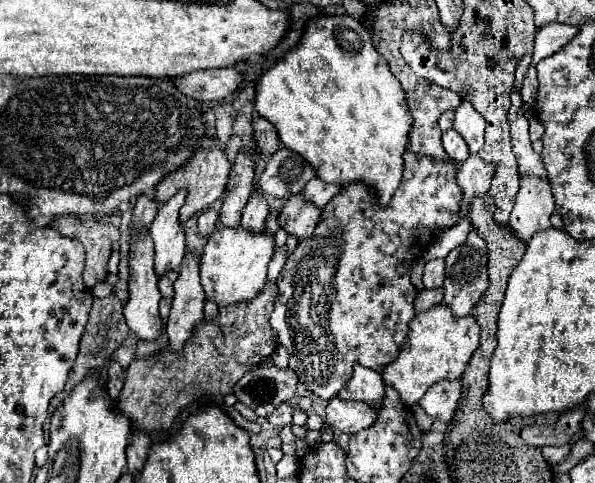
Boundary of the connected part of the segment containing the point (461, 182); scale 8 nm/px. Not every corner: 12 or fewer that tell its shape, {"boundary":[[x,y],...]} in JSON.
{"boundary":[[468,156],[458,168],[462,188],[458,220],[470,216],[470,204],[484,196],[494,166],[480,156]]}

